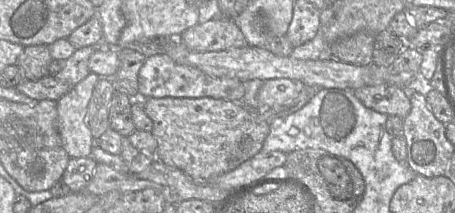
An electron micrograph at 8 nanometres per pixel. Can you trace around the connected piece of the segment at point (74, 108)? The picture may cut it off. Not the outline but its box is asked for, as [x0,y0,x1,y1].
[56,73,100,158]

